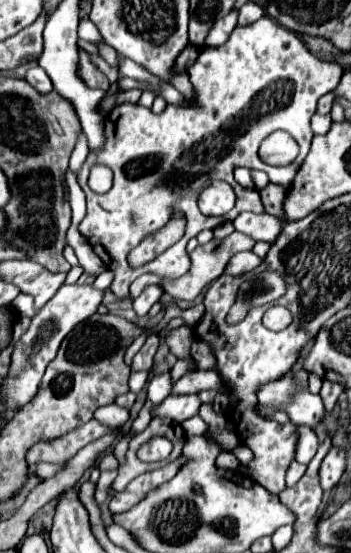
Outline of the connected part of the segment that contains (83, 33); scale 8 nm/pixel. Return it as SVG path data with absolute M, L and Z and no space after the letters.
M90 19L80 21L78 35L80 35L80 39L84 39L84 41L92 43L94 47L100 47L100 45L102 45L102 37L98 35L98 29L96 29L96 25L92 25L92 21L90 21Z

